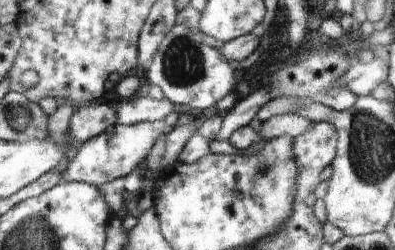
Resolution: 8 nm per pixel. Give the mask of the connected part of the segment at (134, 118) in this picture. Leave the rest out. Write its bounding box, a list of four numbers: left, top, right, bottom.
[116,98,179,125]

